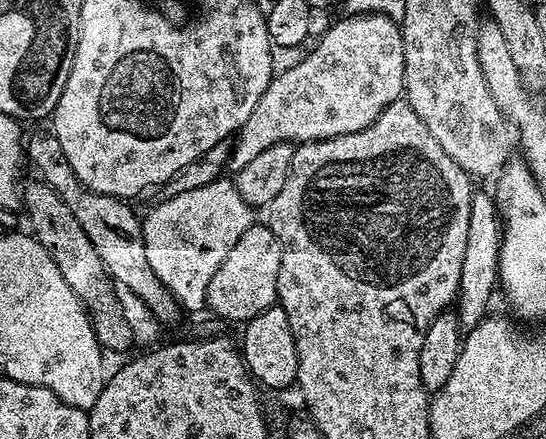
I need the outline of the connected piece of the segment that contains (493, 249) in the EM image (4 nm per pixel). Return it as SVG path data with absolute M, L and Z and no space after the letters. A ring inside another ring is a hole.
M473 191L470 206L470 231L466 233L466 255L462 258L462 278L460 291L454 301L454 311L464 330L478 326L489 315L488 303L498 292L500 275L500 238L502 225L500 214L496 211L493 193Z

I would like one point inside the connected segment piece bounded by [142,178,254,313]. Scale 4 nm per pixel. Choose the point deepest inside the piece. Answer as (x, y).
(186, 238)

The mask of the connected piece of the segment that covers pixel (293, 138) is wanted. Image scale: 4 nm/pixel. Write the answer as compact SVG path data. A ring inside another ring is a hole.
M376 13L356 16L348 14L342 18L323 34L300 62L273 75L258 105L254 106L250 117L233 139L228 163L231 171L240 171L256 155L262 154L262 150L278 142L301 144L357 133L376 121L386 106L401 99L404 90L405 48L402 46L399 23L389 16Z

